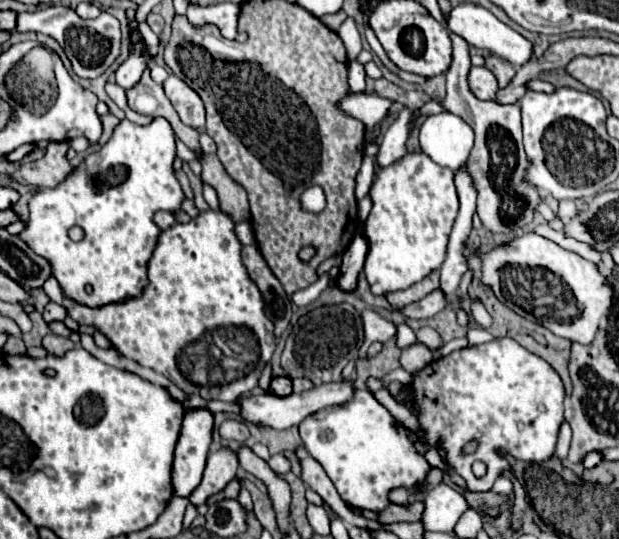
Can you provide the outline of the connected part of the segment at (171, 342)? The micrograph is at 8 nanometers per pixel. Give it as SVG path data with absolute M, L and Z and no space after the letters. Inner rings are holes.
M221 210L199 212L199 216L191 218L187 224L175 224L167 230L161 230L147 262L147 286L143 288L141 296L91 308L69 298L53 276L47 278L43 290L53 302L61 304L77 324L93 326L97 332L105 334L117 352L167 376L183 392L199 394L205 400L233 402L243 392L253 390L263 366L271 360L275 350L273 324L269 324L269 318L263 312L261 294L249 280L249 274L241 262L241 242L235 234L235 220L231 214ZM203 306L211 306L213 314L203 316ZM219 326L243 326L251 330L259 338L261 356L253 372L245 376L245 382L217 384L211 388L195 386L181 374L177 356L183 346L195 342L203 332Z

